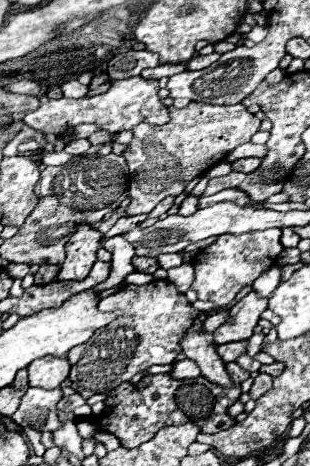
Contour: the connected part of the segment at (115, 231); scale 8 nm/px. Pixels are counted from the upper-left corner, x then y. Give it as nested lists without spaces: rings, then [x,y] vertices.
[[[124,215],[124,217],[120,217],[118,221],[116,221],[116,225],[104,235],[104,239],[110,239],[110,237],[114,237],[114,235],[124,235],[124,233],[128,233],[128,229],[134,229],[138,223],[142,223],[146,219],[146,215],[134,215],[134,217],[128,217],[128,215]]]

